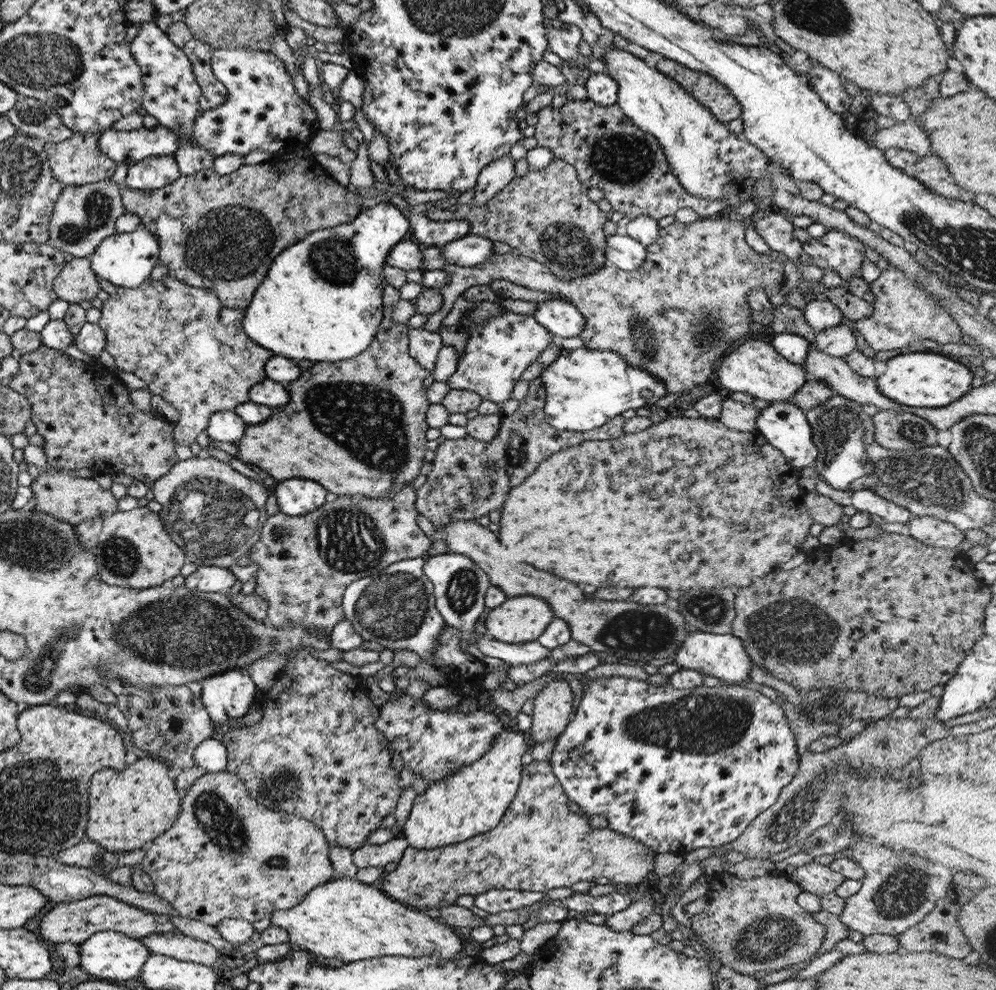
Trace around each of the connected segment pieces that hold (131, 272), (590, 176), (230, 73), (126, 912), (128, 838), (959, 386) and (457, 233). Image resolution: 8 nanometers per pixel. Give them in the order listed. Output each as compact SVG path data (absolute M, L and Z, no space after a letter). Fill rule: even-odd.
M140 225L131 233L113 233L104 238L88 256L91 271L97 279L102 278L113 286L137 288L151 274L158 262L158 239Z
M579 94L575 100L566 101L558 108L546 105L537 110L533 125L535 126L533 138L537 141L537 146L549 149L553 159L561 160L573 167L577 180L584 184L585 188L596 187L601 190L603 198L611 205L611 212L624 214L616 222L616 234L625 236L627 223L639 215L647 215L657 221L663 216L675 215L679 208L691 208L695 214L705 218L714 217L727 206L723 201L699 199L683 190L673 171L669 169L659 142L655 141L651 134L637 129L616 102L609 106L599 106L583 94Z
M223 46L219 50L212 49L210 69L226 88L225 98L219 106L209 110L199 109L198 117L189 131L191 144L205 149L214 158L223 155L244 157L253 150L271 155L286 148L301 150L309 146L309 140L319 131L317 116L308 101L297 96L291 74L285 70L280 58L269 51L249 50L248 46Z
M94 894L81 900L56 903L41 916L37 926L39 926L39 934L49 942L72 942L77 945L92 934L105 930L112 930L135 939L150 934L177 932L169 922L169 915L151 914L104 894Z
M153 757L137 759L123 770L99 770L89 780L89 808L85 838L109 852L129 852L146 847L163 834L180 811L179 795L166 761Z
M898 354L888 358L885 369L875 379L877 390L893 402L913 408L947 406L971 389L971 371L965 366L937 354Z
M387 192L384 197L407 218L410 228L413 228L413 238L421 247L443 246L468 234L470 225L466 220L432 221L397 195Z

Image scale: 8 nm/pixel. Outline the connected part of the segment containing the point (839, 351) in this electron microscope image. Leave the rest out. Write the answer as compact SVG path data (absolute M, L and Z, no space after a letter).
M844 321L828 329L823 329L815 333L813 343L825 354L842 358L849 354L855 346L855 337L852 335L852 326Z

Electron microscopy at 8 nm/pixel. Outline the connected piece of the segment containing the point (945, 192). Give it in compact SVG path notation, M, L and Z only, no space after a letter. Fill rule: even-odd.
M925 156L919 158L908 171L912 178L917 179L927 191L931 191L944 198L959 199L961 188L957 186L951 176L947 174L947 168L937 157Z

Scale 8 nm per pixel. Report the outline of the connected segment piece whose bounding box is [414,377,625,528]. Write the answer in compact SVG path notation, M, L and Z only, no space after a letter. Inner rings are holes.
M537 377L528 381L528 391L519 401L517 410L510 416L501 417L500 429L489 442L481 442L466 434L463 438L445 439L438 444L430 462L431 470L426 475L425 482L416 490L416 511L435 528L457 520L473 521L479 516L487 516L487 512L503 508L509 490L527 478L550 454L585 441L616 439L624 434L622 426L625 419L620 415L590 431L559 432L545 420L543 406L544 386ZM512 433L524 438L523 450L508 450L508 437Z

